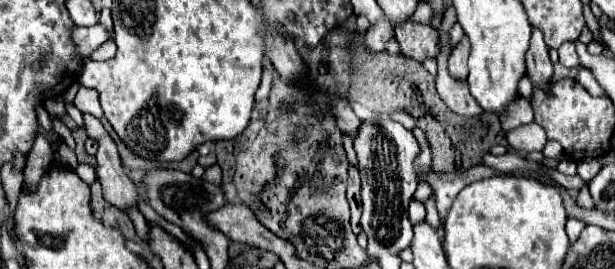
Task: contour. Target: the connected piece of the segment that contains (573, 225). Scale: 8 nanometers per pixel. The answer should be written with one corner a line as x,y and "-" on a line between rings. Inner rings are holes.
569,218
569,222
567,222
567,234
569,234
570,243
577,242
577,238
579,238
579,235
583,228
585,228
585,224
583,224
581,220

